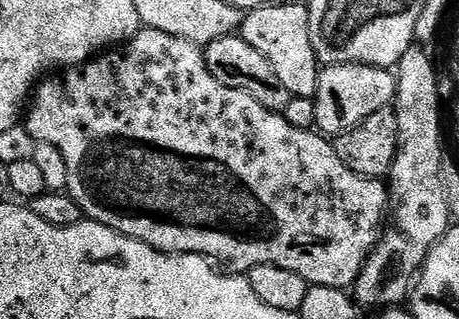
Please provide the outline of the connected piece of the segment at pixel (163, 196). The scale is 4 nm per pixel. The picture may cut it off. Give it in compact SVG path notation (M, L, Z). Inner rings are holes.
M143 27L126 43L100 53L94 59L80 63L78 67L56 70L36 86L33 103L34 99L35 108L31 116L29 111L26 116L28 119L25 119L27 131L35 138L36 144L53 145L53 149L65 157L65 165L69 165L66 194L77 201L84 216L167 255L202 255L216 264L224 263L219 265L231 273L246 273L257 265L277 265L281 269L289 269L289 273L297 273L297 277L312 287L329 285L351 289L359 280L365 261L370 257L371 250L379 244L385 230L383 218L389 215L389 187L384 180L366 179L364 175L353 173L353 169L349 169L349 165L337 157L334 142L318 130L297 129L297 125L289 125L282 113L267 111L265 105L249 97L249 93L221 85L221 81L209 73L204 48L198 43L173 37L173 33L161 33L161 29Z

